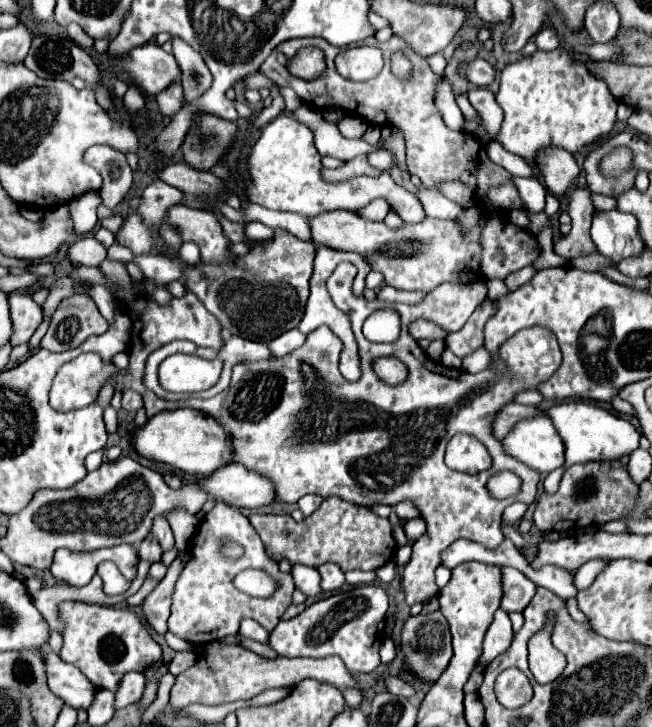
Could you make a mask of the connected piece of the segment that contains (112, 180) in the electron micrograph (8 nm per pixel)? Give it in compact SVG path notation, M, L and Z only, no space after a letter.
M101 144L101 146L91 146L85 152L85 162L101 172L103 186L99 192L103 204L113 210L125 198L133 182L133 170L127 164L125 154L111 146Z

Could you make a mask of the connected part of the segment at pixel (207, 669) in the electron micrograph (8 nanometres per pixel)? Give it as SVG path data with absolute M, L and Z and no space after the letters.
M211 642L205 648L205 656L197 660L195 666L185 670L183 674L177 676L175 686L171 688L169 704L174 708L183 708L187 704L199 702L199 704L209 704L209 706L219 706L227 702L237 702L237 700L251 700L263 690L269 688L293 688L301 680L313 678L325 684L335 684L337 688L359 688L355 678L347 672L345 664L337 656L329 658L261 658L251 650L245 650L241 646L225 646L221 642Z

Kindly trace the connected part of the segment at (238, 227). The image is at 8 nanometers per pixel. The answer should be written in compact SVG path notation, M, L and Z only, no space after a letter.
M217 216L221 226L223 226L223 234L231 240L231 242L243 242L245 236L243 236L243 224L235 224L235 222L229 222L227 218L223 216Z

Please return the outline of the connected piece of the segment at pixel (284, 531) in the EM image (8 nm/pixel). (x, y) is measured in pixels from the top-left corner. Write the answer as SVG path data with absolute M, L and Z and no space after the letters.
M327 498L323 504L307 516L303 522L295 522L291 516L255 514L249 516L255 532L267 548L271 560L287 558L291 564L321 566L325 562L335 562L341 570L377 570L389 562L395 552L395 540L391 536L391 524L387 518L379 518L371 508L345 504L341 498Z

